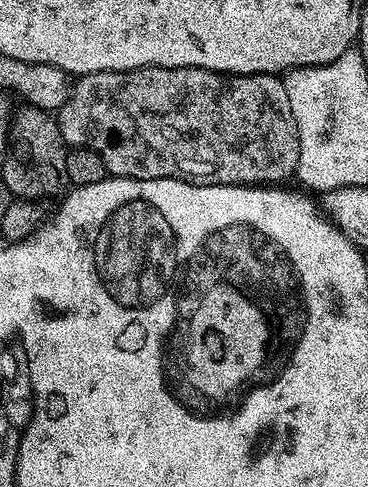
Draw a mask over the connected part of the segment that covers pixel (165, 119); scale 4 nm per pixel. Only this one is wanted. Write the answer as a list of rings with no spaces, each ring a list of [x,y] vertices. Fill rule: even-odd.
[[[140,67],[130,71],[100,71],[82,75],[72,84],[69,100],[61,106],[60,111],[56,112],[55,118],[65,144],[70,148],[89,147],[97,151],[99,157],[103,157],[106,172],[118,179],[183,179],[202,185],[271,185],[279,182],[277,181],[279,179],[292,180],[299,165],[299,133],[295,117],[291,113],[291,101],[287,101],[287,89],[277,75],[246,75],[242,79],[233,77],[226,81],[222,72],[202,67]],[[224,99],[229,103],[237,103],[242,99],[242,117],[254,119],[257,127],[247,128],[242,135],[225,135],[224,129],[219,124],[213,123],[213,111],[220,109]]]

